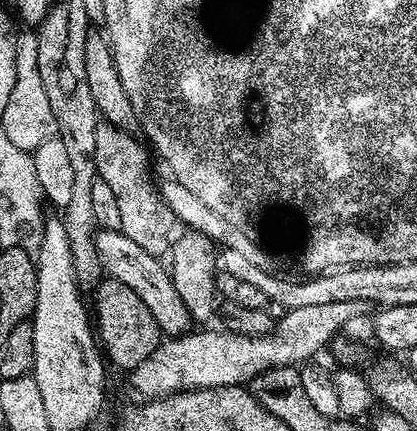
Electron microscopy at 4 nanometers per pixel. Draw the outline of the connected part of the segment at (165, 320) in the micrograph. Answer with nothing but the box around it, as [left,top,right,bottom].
[96,230,190,337]

